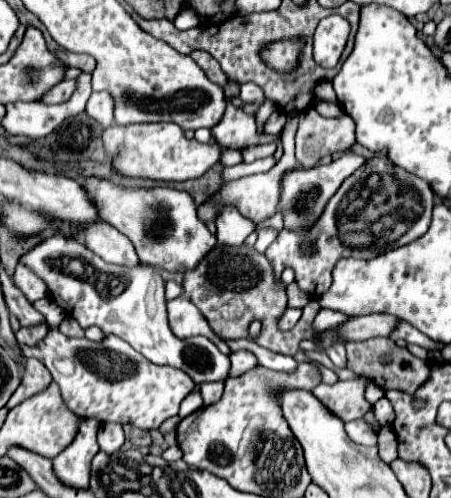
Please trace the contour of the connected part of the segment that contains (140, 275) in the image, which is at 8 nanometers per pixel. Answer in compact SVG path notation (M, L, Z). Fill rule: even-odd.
M52 235L36 245L22 257L22 263L30 267L40 279L46 281L52 299L66 311L68 317L76 319L80 327L100 327L104 335L116 335L130 343L154 365L170 365L186 371L196 383L224 381L228 377L230 359L220 353L206 337L176 339L166 319L164 281L160 271L152 265L120 267L106 263L86 249L80 241ZM122 283L126 287L122 289Z

